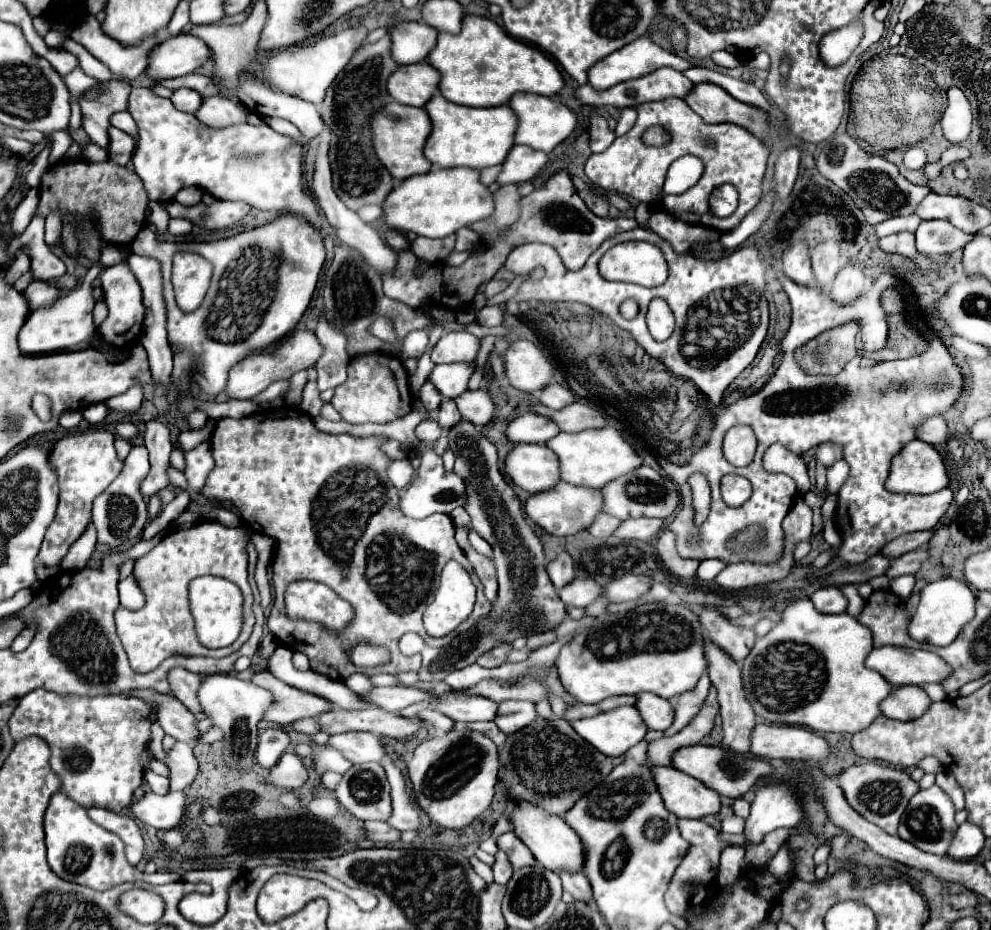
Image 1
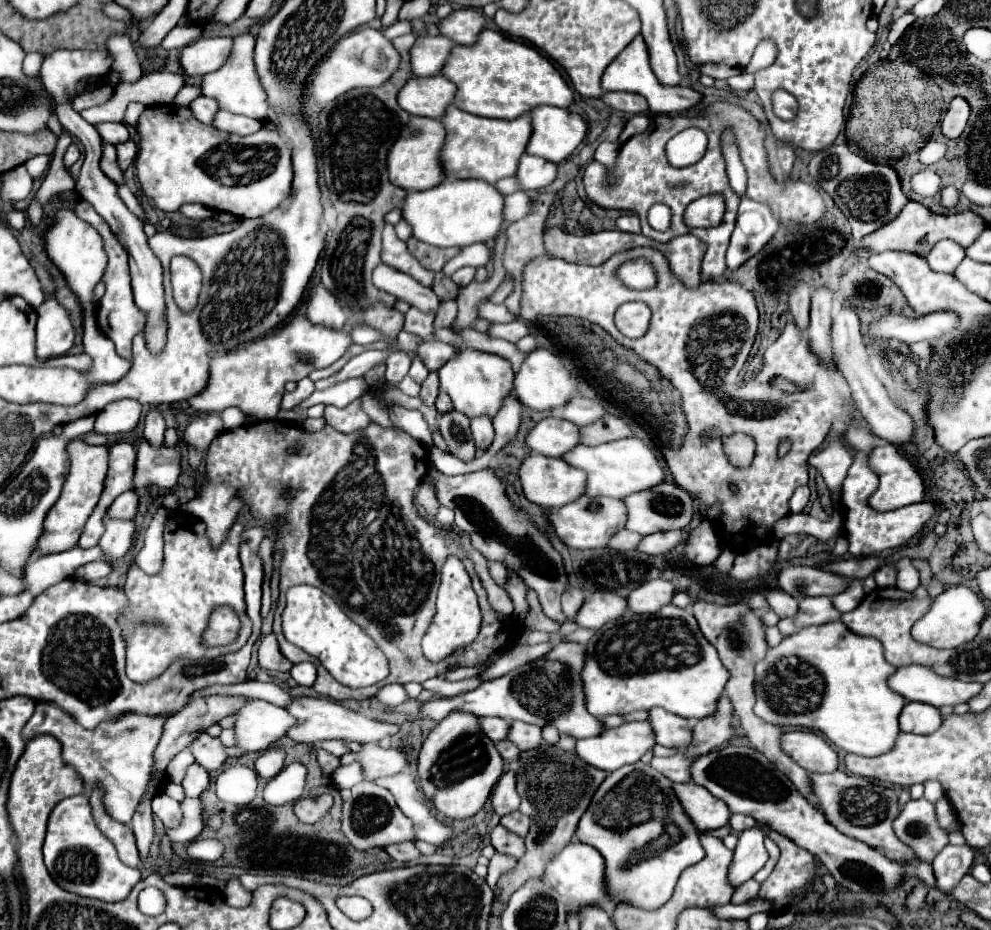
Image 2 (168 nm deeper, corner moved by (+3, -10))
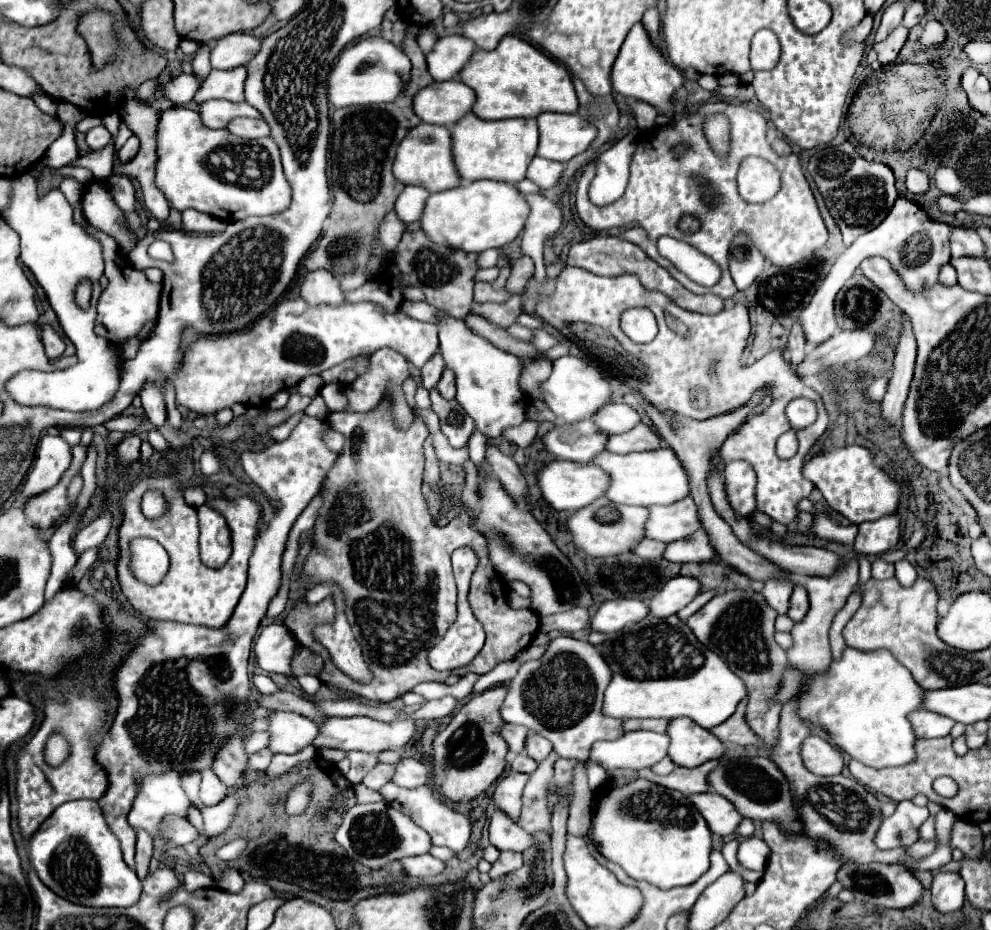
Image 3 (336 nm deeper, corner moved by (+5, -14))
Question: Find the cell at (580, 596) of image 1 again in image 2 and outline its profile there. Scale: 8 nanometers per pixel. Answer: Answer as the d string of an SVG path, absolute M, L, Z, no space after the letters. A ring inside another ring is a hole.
M598 590L586 596L582 608L578 610L578 616L574 618L578 626L600 630L606 622L616 620L626 610L626 600L614 592Z

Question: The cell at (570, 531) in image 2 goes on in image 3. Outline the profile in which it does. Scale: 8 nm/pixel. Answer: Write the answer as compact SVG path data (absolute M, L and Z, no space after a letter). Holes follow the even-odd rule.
M598 498L594 504L578 510L568 520L568 530L574 536L574 544L588 552L590 556L620 556L636 548L644 540L644 524L648 520L648 510L638 506L612 504L608 498Z

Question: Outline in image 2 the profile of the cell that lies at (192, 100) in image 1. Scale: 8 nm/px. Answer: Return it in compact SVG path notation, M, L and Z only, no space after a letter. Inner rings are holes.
M198 96L192 104L190 104L190 110L194 112L194 118L204 122L204 124L210 124L214 114L218 112L218 104L216 100L212 98L206 98L206 96Z

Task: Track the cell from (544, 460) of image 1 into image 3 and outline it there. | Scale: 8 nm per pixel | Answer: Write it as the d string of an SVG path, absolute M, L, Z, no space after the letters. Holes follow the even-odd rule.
M556 460L538 472L538 484L540 484L544 500L552 508L576 512L576 510L592 504L600 496L604 496L610 480L608 480L608 474L602 468L596 468L596 464L592 464L592 462L578 464L578 462L568 462L568 460Z

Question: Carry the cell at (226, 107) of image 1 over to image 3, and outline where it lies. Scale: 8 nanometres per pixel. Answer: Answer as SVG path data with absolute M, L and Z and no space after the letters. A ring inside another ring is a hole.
M234 118L228 130L240 138L264 138L270 136L270 128L264 118Z

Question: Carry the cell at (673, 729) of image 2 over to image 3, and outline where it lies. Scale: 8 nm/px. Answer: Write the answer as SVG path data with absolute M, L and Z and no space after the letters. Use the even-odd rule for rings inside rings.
M676 718L668 726L670 748L668 756L684 768L696 768L708 760L724 756L724 744L710 732L696 726L688 718Z

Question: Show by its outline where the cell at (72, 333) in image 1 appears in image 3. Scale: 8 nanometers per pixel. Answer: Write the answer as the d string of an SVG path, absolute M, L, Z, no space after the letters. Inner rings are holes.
M50 326L42 328L42 342L44 342L44 348L46 348L46 356L50 360L60 358L62 352L64 352L64 348L66 348L64 342L62 342L62 338Z

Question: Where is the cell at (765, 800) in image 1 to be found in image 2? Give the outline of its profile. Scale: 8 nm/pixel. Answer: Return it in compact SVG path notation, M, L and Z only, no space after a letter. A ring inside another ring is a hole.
M748 828L740 834L738 846L734 850L734 860L730 864L730 884L736 888L742 882L750 880L768 860L768 852L764 848L764 830Z

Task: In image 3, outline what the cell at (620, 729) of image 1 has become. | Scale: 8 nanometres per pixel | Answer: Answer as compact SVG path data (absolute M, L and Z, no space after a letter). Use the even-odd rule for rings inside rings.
M648 730L626 732L612 742L596 742L592 746L590 760L600 762L608 772L616 768L642 770L652 768L668 754L668 736Z

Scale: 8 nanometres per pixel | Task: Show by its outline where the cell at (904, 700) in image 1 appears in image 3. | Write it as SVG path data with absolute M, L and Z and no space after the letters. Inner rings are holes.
M924 708L912 712L908 718L910 718L914 734L918 738L942 738L942 736L948 736L952 726L956 724L954 720L948 720L948 716L940 716L940 714L928 712Z

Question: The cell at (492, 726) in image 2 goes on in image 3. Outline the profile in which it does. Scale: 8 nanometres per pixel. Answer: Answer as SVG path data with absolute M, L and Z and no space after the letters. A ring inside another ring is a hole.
M504 724L504 728L502 728L502 738L508 742L510 750L516 752L516 754L524 750L524 744L526 744L528 734L530 734L528 728L516 726L516 724Z

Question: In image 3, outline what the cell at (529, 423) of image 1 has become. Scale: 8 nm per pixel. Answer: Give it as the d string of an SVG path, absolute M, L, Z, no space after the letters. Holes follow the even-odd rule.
M582 420L576 424L556 426L544 436L546 448L562 460L572 462L592 462L594 456L606 450L608 432L596 428L592 420Z

